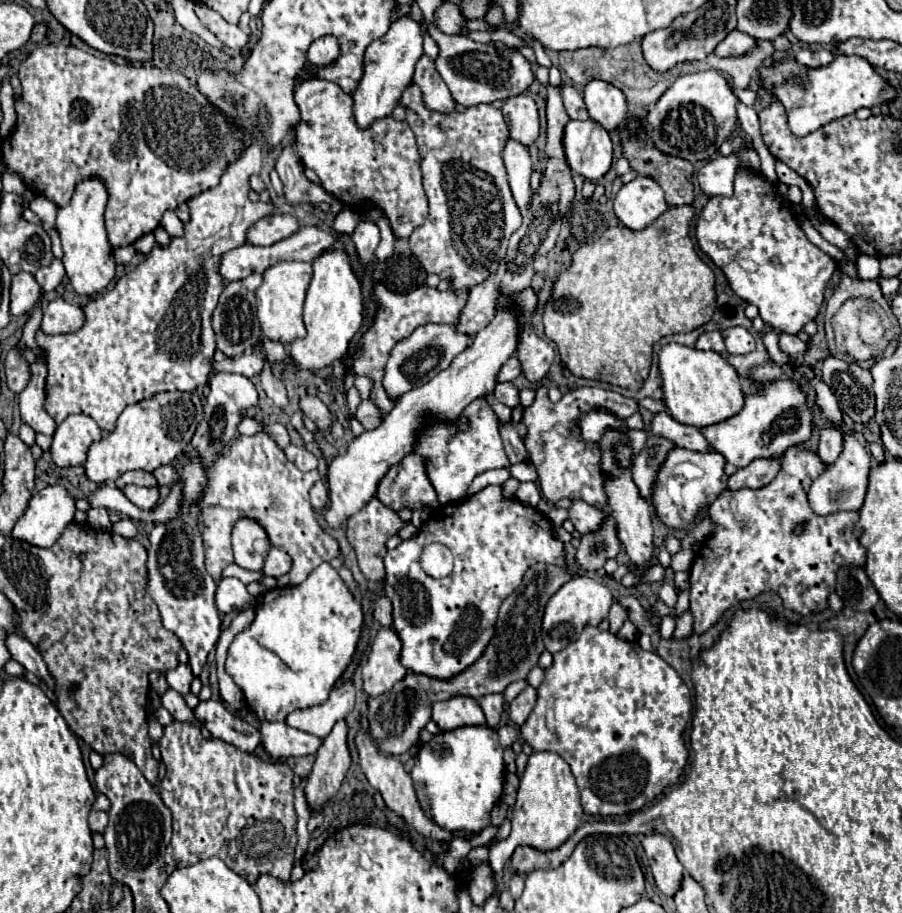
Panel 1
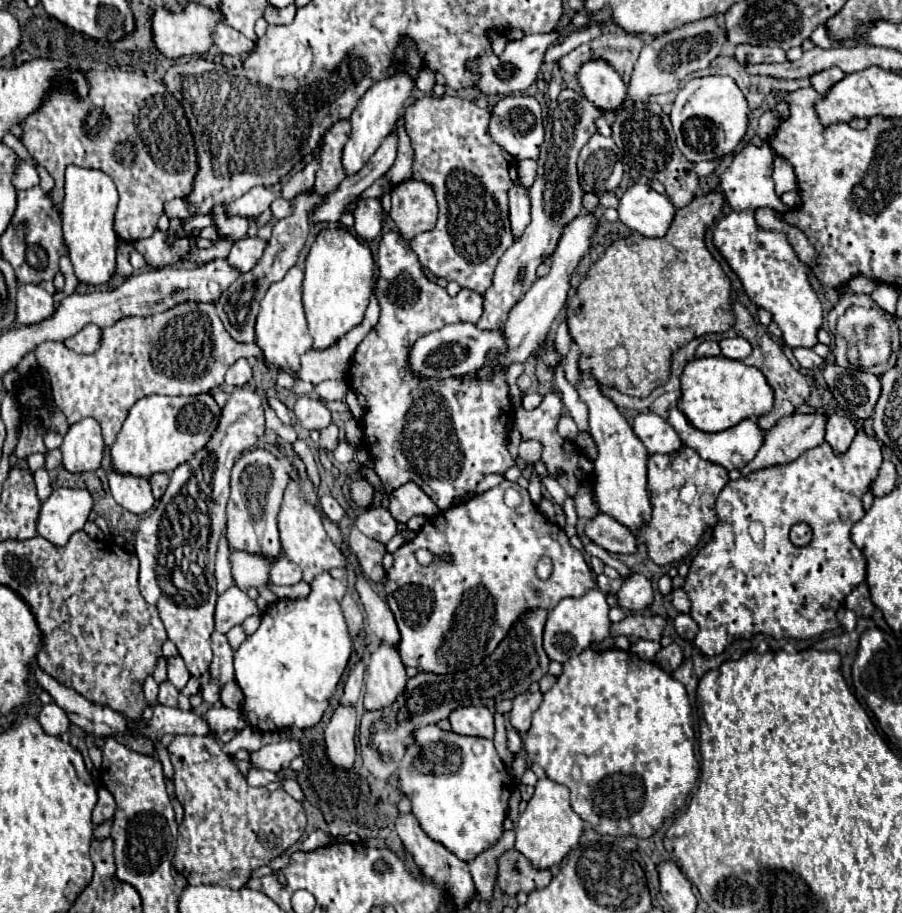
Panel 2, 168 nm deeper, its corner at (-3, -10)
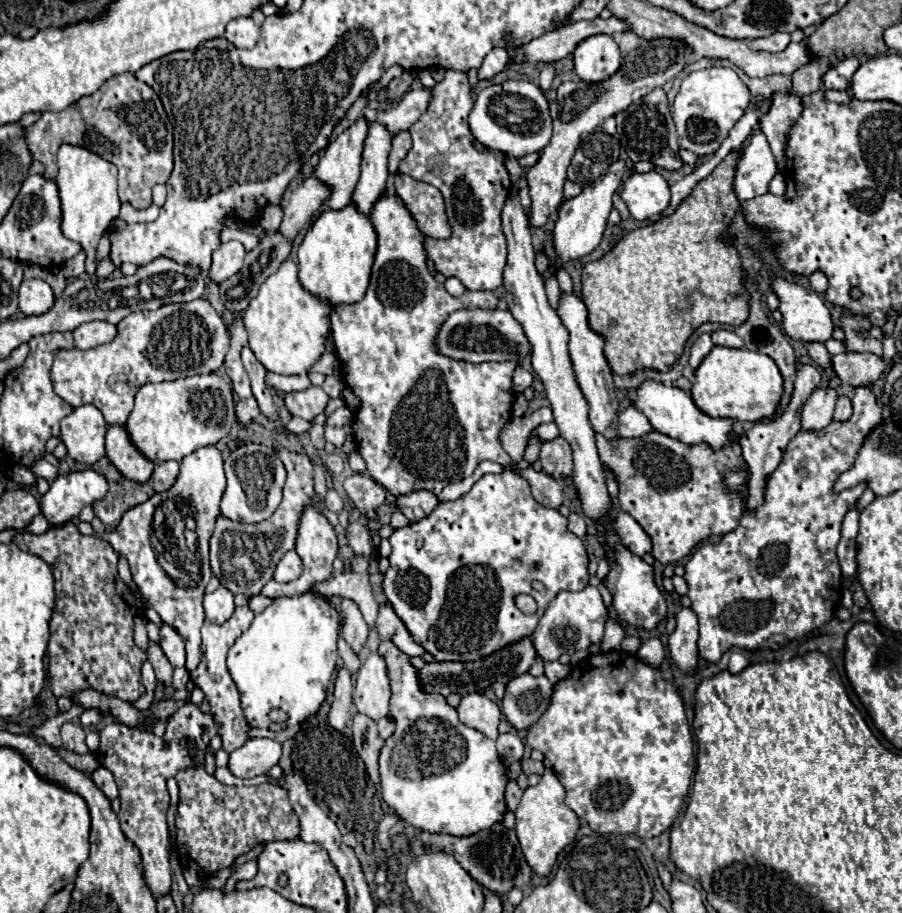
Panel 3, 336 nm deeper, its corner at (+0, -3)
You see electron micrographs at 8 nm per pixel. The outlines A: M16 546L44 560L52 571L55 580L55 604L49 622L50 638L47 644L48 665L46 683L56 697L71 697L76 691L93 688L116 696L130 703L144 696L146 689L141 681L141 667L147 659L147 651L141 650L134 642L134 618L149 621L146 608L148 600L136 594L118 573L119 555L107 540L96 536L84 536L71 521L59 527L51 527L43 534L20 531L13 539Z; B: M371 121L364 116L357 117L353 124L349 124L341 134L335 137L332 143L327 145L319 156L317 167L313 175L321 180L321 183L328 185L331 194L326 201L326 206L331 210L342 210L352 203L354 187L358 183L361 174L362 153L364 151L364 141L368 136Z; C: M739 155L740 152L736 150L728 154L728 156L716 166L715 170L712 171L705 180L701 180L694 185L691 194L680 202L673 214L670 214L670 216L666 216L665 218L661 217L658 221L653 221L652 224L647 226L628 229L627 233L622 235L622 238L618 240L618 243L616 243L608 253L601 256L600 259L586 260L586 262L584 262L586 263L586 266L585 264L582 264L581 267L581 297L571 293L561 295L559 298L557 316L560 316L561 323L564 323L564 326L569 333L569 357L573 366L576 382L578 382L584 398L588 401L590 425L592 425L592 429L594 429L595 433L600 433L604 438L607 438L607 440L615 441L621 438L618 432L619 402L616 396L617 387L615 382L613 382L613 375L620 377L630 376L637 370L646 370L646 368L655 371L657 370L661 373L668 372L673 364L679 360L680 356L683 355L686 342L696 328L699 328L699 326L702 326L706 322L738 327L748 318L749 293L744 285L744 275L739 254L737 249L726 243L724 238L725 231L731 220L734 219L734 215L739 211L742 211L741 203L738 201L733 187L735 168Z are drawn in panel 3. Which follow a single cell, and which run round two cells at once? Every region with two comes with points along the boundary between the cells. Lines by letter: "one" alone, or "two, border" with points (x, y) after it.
A: one
B: one
C: two, border (581, 297), (580, 299), (586, 308), (587, 324), (603, 338), (603, 355), (613, 374)

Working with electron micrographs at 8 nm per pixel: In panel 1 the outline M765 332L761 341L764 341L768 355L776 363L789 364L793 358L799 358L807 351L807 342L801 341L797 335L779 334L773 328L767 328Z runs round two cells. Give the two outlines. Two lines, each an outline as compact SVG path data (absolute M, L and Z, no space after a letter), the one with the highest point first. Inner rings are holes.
M767 328L766 333L761 336L761 341L764 341L764 347L767 350L768 355L771 360L776 361L776 363L789 364L793 362L793 358L785 353L781 352L779 346L780 334L773 328Z
M781 333L779 338L781 352L792 358L799 358L807 351L807 342L801 341L797 335Z

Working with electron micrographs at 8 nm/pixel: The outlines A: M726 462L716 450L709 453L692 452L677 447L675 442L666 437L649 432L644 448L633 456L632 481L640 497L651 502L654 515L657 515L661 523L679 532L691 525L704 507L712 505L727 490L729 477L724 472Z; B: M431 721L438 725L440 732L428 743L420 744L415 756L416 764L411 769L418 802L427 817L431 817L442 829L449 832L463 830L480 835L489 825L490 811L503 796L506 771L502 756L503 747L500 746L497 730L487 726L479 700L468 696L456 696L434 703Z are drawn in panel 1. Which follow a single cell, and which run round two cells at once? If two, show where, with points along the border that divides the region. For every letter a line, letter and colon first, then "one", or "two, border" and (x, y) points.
A: two, border (677, 447), (667, 455), (662, 467), (657, 472), (654, 495), (651, 501)
B: two, border (486, 725), (459, 726), (440, 732)

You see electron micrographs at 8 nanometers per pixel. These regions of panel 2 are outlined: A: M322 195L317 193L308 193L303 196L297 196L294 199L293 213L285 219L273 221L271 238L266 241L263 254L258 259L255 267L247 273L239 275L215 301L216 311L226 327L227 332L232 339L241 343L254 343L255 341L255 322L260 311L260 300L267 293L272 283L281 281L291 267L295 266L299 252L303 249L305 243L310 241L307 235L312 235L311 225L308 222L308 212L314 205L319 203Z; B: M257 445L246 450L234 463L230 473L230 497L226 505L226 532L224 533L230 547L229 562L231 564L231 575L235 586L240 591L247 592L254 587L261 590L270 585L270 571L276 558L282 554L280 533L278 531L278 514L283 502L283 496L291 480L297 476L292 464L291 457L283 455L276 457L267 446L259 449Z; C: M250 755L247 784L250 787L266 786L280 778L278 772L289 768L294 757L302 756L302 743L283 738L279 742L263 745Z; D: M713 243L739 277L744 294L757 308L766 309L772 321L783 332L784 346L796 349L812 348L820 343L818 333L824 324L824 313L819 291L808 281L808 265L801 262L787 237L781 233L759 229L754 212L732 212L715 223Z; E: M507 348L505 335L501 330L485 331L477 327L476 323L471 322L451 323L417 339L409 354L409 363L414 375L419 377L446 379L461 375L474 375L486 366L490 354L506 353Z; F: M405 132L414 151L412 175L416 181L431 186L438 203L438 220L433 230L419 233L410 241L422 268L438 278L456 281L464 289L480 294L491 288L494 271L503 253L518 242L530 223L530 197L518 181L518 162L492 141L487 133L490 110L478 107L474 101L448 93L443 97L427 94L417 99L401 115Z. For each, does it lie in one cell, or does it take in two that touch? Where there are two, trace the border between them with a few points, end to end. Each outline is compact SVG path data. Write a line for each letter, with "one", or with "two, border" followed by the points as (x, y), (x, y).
A: one
B: two, border (230, 549), (245, 550), (275, 558)
C: two, border (250, 768), (271, 770), (277, 773)
D: one
E: one
F: two, border (517, 180), (507, 192), (507, 221), (514, 241)

